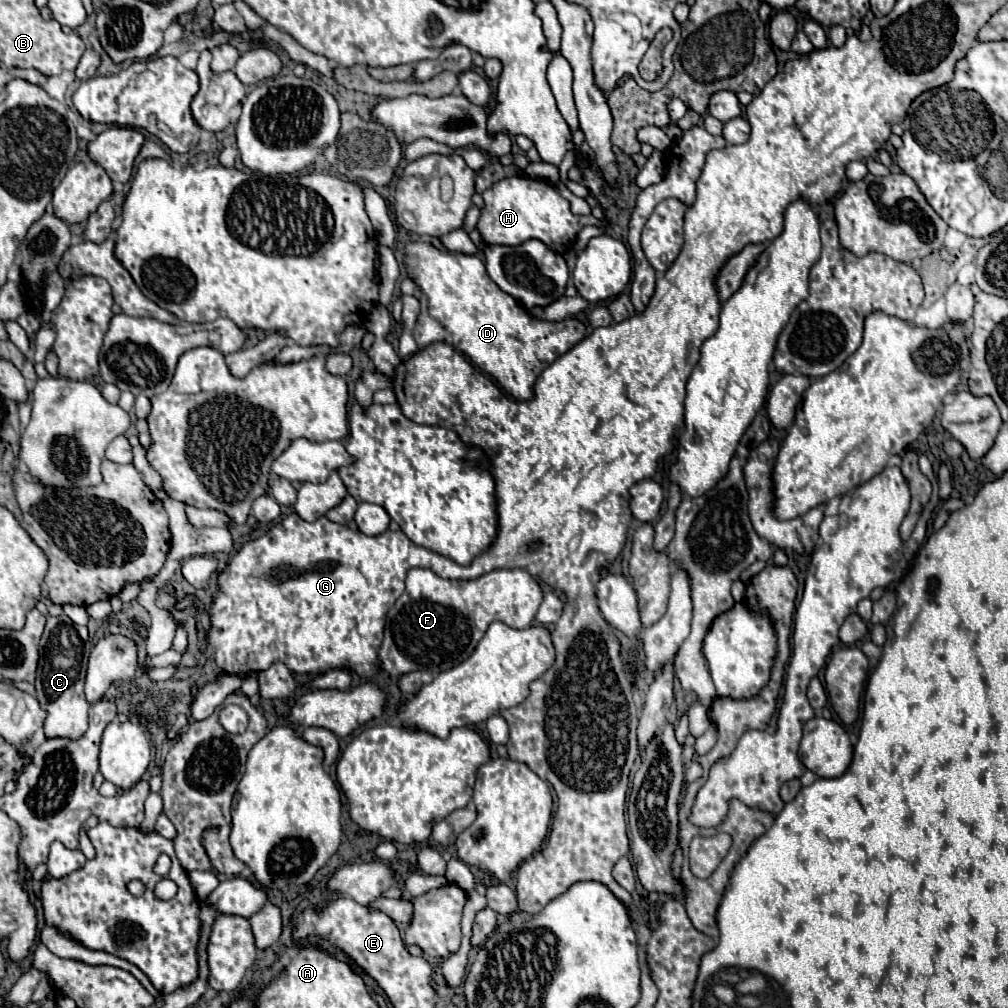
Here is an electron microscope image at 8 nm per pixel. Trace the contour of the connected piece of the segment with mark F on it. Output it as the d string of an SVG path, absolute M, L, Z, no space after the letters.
M411 568L405 578L405 592L397 598L397 602L391 606L387 614L385 624L385 638L379 648L379 668L395 678L401 678L405 672L415 670L427 670L433 676L455 668L463 660L471 656L477 642L483 638L487 626L495 620L501 620L513 628L527 628L533 624L535 614L543 600L543 590L539 582L525 570L493 570L489 574L483 574L475 580L447 580L437 576L435 572L427 568Z

